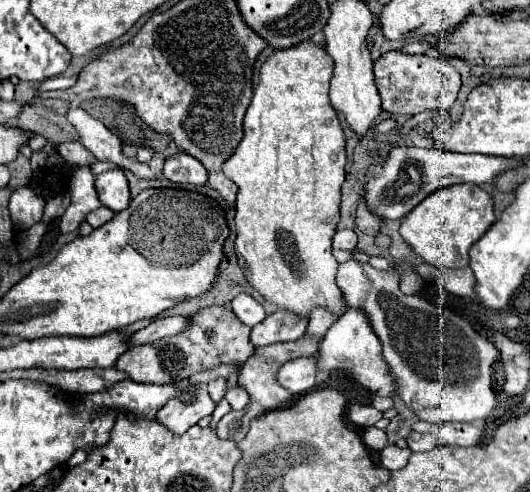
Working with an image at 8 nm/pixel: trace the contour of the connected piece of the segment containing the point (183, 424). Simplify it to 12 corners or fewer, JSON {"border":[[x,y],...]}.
{"border":[[205,388],[193,404],[169,400],[155,420],[183,434],[215,410]]}

